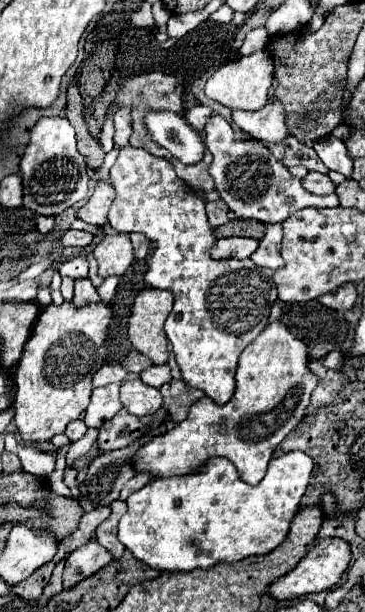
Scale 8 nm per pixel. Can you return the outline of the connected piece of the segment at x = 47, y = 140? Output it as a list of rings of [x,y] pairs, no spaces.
[[[43,117],[35,123],[21,159],[21,175],[23,205],[37,215],[59,215],[85,199],[89,185],[87,163],[75,147],[75,129],[65,117]]]

